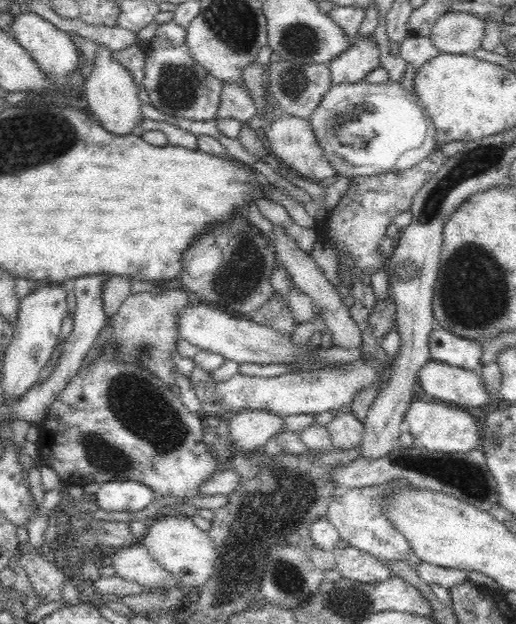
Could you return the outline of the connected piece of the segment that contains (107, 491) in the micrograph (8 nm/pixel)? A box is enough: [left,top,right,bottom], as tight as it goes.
[92,481,154,512]

